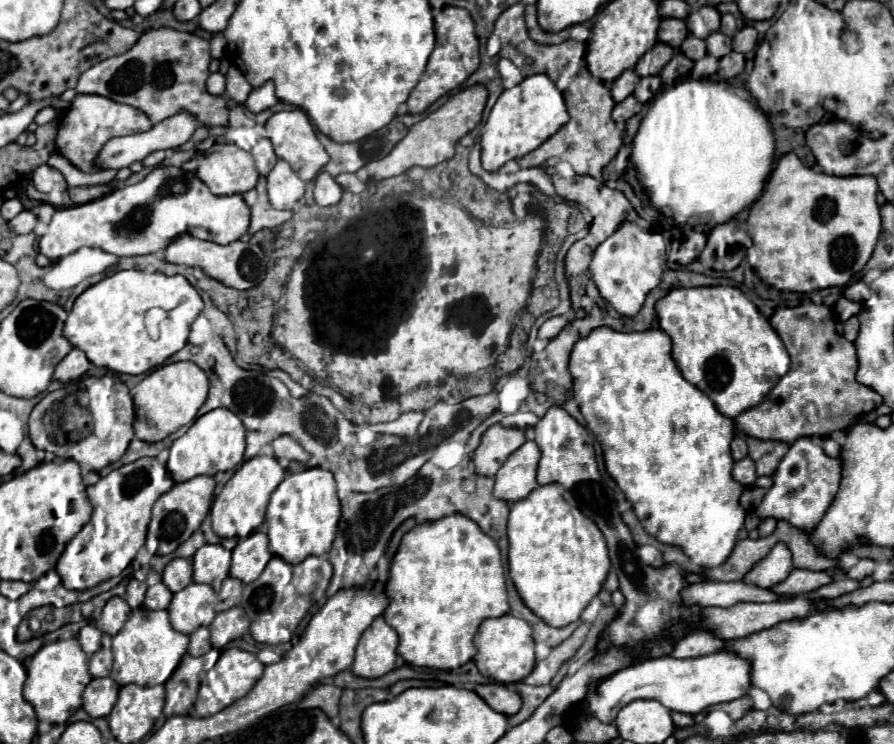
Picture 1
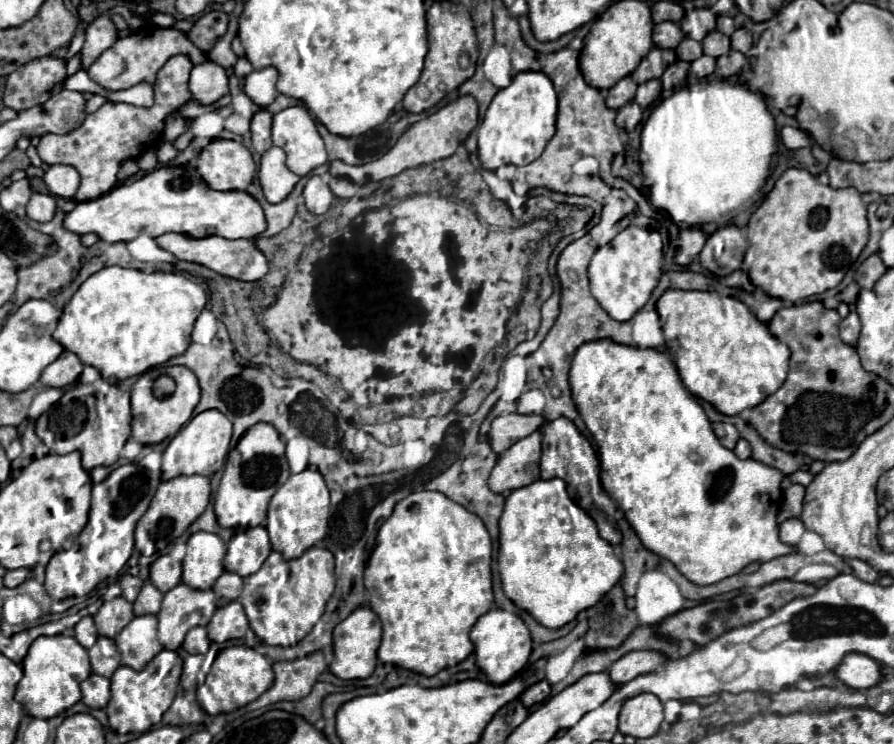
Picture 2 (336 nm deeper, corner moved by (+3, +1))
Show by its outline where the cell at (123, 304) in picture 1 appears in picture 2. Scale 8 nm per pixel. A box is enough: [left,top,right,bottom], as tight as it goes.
[53,267,207,379]

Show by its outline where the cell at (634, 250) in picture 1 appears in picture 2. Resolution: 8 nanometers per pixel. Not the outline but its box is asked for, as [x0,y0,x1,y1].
[589,225,663,321]

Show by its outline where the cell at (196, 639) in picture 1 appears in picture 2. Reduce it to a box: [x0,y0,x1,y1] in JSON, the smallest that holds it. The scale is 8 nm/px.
[183,627,211,655]

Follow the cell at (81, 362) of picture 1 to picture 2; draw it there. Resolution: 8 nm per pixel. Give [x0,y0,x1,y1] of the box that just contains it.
[41,351,83,387]

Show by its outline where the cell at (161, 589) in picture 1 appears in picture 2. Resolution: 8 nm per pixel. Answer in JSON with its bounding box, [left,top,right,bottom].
[133,583,163,615]

